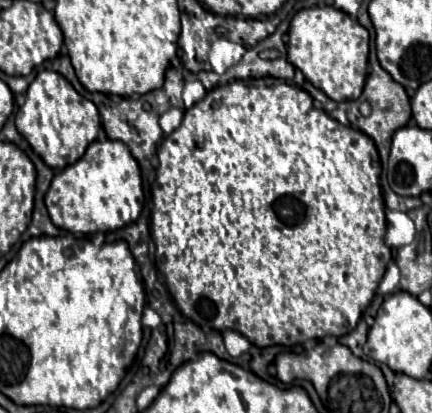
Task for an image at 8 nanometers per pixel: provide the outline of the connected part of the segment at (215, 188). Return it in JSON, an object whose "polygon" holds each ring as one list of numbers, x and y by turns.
{"polygon":[[233,80,207,92,207,96,193,108,185,110,183,122,177,130,167,134,159,148,157,182,153,184,153,242,155,264,165,276,167,288,185,318,203,330,235,330,251,340,251,344,265,348,273,344,295,346,309,338,343,336,355,330,363,310,371,304,379,280,391,260,391,248,385,244,385,204,379,188,379,156,373,140,363,132,339,124,321,108,313,106,313,98,283,80]]}

